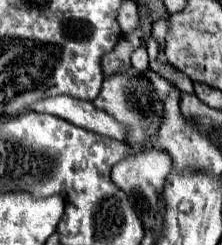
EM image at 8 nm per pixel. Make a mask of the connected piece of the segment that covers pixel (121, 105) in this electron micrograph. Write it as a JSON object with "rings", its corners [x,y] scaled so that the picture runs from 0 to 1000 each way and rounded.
{"rings":[[[586,273],[568,298],[505,306],[468,322],[459,371],[432,396],[423,429],[495,469],[514,469],[541,502],[586,518],[586,592],[640,592],[676,551],[703,551],[721,518],[721,478],[730,478],[730,412],[757,396],[775,347],[748,322],[721,322],[685,290],[613,290]]]}

